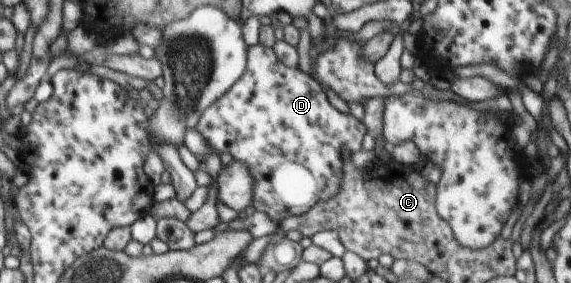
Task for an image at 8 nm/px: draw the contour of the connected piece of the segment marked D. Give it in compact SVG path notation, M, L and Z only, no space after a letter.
M256 44L247 48L247 66L242 77L216 102L212 103L200 116L200 120L196 122L195 128L202 138L208 142L210 146L210 154L216 153L220 156L223 153L229 153L234 162L244 162L250 170L250 176L252 176L252 203L251 205L256 208L256 211L266 214L271 220L280 224L282 220L289 218L290 216L299 216L305 214L320 200L330 200L332 196L339 195L340 182L342 182L342 150L346 148L351 154L355 151L360 151L362 147L362 140L364 135L367 134L367 123L357 120L352 114L342 114L338 112L334 106L330 105L325 90L320 88L320 84L314 80L310 75L304 74L298 68L288 68L274 53L272 47L266 47L262 44Z

